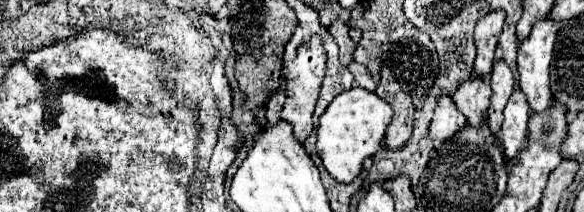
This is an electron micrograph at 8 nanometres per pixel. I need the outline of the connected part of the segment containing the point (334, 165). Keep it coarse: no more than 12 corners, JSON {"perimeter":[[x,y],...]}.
{"perimeter":[[355,86],[321,114],[325,170],[353,182],[383,146],[391,106]]}

